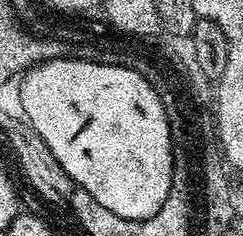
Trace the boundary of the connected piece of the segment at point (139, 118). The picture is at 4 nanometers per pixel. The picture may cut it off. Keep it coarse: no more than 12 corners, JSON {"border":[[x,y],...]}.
{"border":[[37,64],[19,101],[73,185],[122,218],[171,189],[151,82]]}

